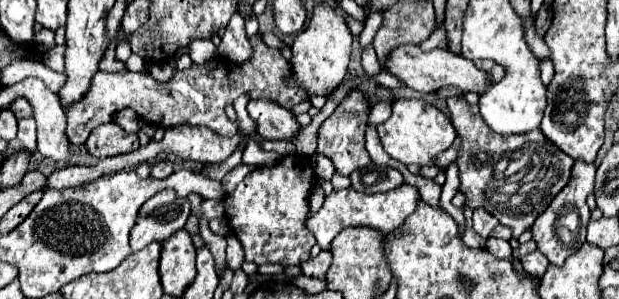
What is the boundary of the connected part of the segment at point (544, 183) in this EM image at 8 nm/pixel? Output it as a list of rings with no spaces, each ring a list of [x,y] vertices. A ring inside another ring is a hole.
[[[450,97],[448,111],[456,135],[462,139],[456,163],[460,177],[458,191],[466,195],[466,207],[486,209],[502,225],[510,227],[514,237],[520,237],[566,187],[574,159],[562,153],[550,139],[546,139],[540,129],[528,131],[524,135],[494,133],[484,123],[478,105],[470,105],[462,97]],[[474,159],[478,165],[474,165]]]

